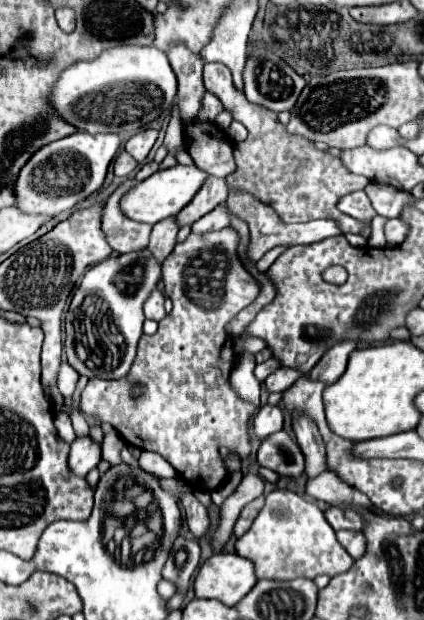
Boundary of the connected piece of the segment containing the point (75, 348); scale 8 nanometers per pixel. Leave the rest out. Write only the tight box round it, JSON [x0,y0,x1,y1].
[65,249,161,379]

